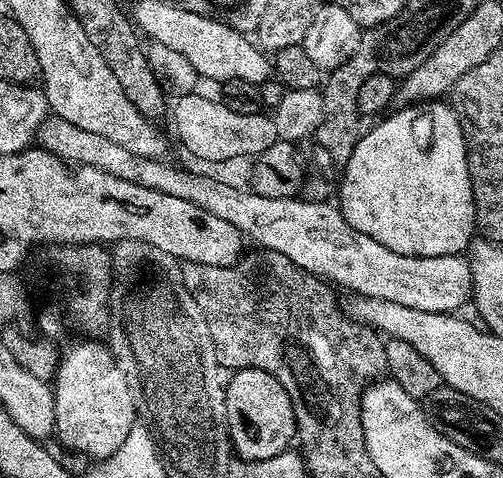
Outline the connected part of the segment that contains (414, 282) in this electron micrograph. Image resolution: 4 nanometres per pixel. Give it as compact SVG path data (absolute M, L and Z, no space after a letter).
M56 117L46 118L42 123L39 143L46 151L64 159L66 164L103 169L111 173L111 177L123 177L123 181L135 181L147 185L147 189L183 197L183 201L191 201L199 205L199 209L207 209L207 213L215 213L215 217L223 217L223 221L235 225L246 240L254 239L258 248L283 253L283 257L296 267L324 277L338 288L346 287L354 296L395 301L395 305L407 305L407 309L447 315L460 312L460 307L465 302L468 304L473 294L472 269L464 254L415 257L395 253L387 249L387 245L379 245L375 237L359 233L359 229L345 220L340 206L332 202L316 203L304 197L259 197L252 189L240 191L209 175L184 175L167 161L138 157L121 145L115 145L115 141L107 141L107 137L87 133L87 129L79 129L79 125Z

